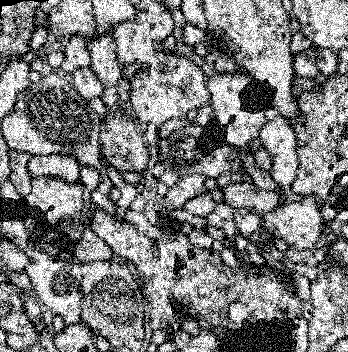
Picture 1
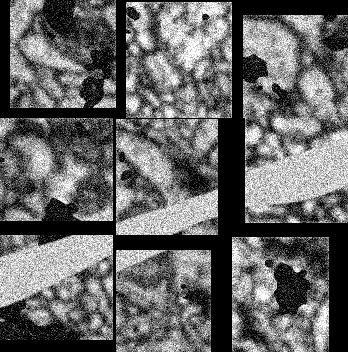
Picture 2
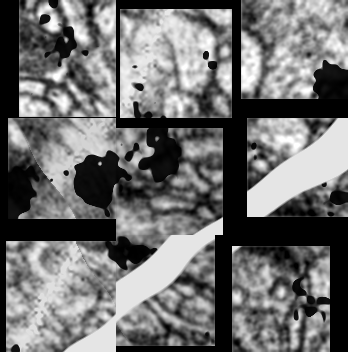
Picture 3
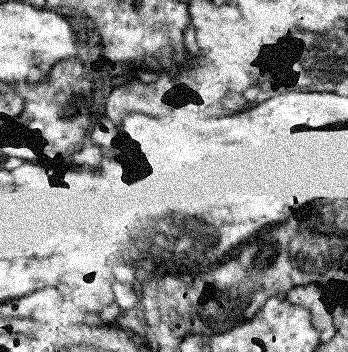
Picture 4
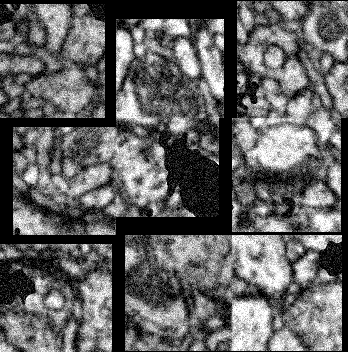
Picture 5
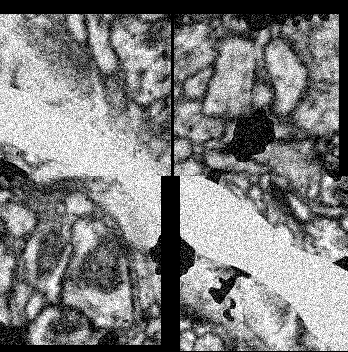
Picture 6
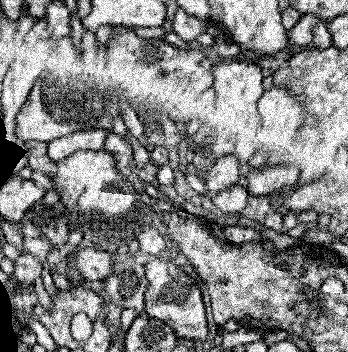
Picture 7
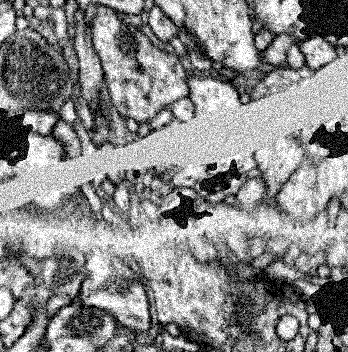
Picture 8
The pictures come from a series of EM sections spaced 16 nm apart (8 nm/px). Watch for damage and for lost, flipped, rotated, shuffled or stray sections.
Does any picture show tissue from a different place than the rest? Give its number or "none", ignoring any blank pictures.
4

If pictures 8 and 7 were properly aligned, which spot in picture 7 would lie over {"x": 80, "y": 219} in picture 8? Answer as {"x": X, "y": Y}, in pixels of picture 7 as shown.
{"x": 153, "y": 217}

